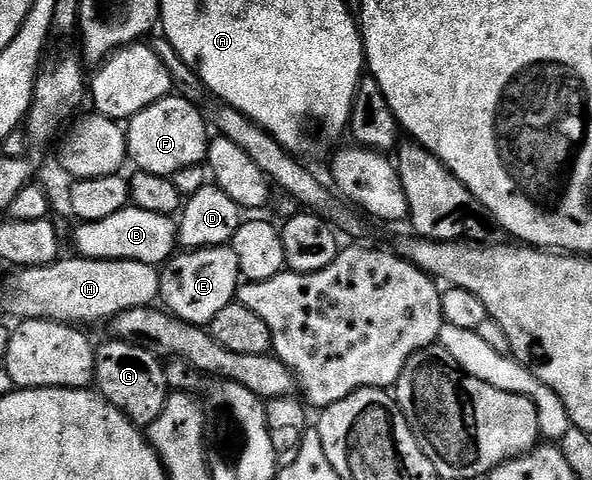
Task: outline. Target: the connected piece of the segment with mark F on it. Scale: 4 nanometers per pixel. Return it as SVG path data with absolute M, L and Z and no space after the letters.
M170 95L130 117L125 134L128 160L132 164L134 161L140 172L159 175L162 179L172 178L173 173L183 171L183 167L202 164L209 156L211 132L197 108L187 97Z

